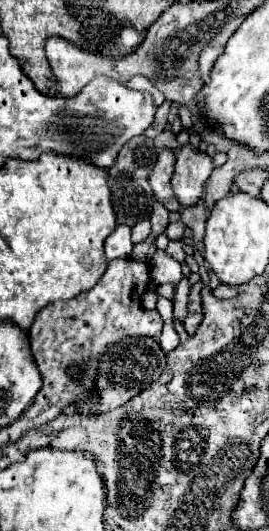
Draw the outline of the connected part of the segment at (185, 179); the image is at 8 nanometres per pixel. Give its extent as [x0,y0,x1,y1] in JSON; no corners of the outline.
[171,144,213,206]

